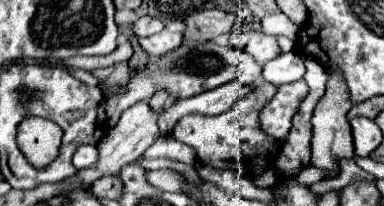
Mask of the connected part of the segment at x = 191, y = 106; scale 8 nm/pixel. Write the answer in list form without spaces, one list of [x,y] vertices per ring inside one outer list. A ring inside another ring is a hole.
[[[238,81],[234,83],[226,83],[222,87],[204,91],[202,95],[194,95],[188,99],[180,99],[178,103],[174,103],[172,107],[166,107],[162,111],[162,119],[158,123],[162,135],[168,135],[174,125],[192,113],[198,115],[220,115],[224,111],[228,111],[240,97],[244,97],[248,91],[252,91],[254,87],[240,87]]]

